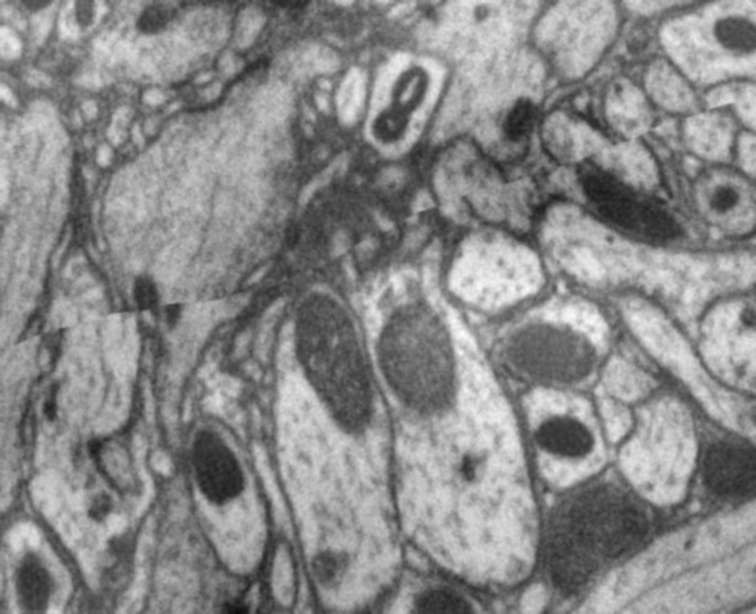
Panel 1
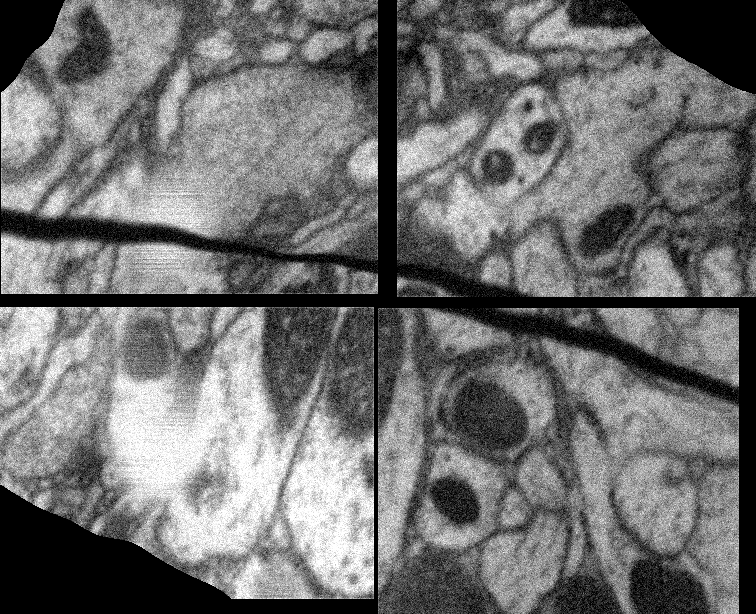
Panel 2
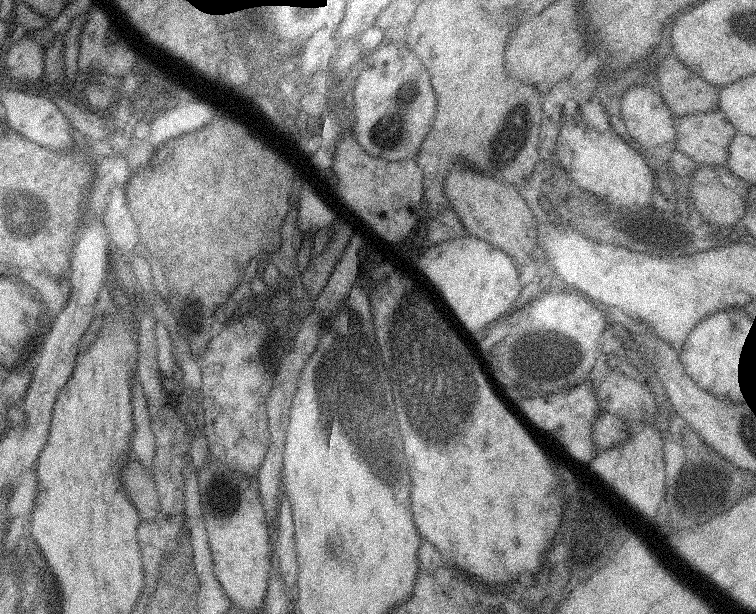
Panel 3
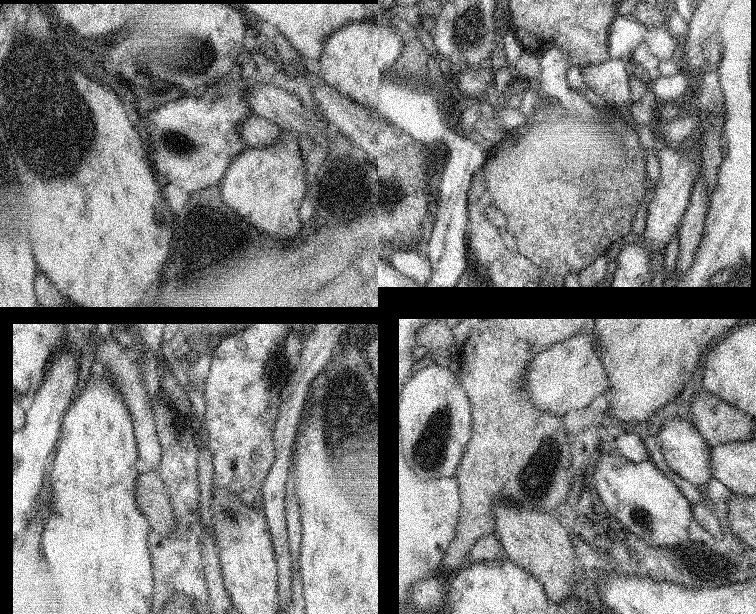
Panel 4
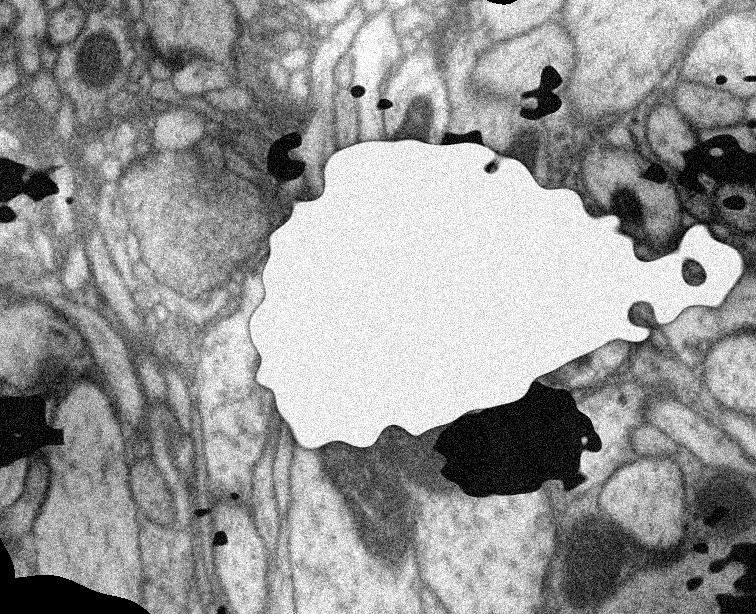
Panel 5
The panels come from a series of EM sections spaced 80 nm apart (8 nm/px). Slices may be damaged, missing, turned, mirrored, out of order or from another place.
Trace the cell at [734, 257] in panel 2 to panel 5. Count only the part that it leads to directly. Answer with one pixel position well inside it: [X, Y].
[670, 135]

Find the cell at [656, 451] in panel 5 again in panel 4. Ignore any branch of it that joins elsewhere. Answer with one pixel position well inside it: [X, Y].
[257, 132]

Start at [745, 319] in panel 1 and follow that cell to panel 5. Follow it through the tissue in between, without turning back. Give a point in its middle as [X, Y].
[746, 374]

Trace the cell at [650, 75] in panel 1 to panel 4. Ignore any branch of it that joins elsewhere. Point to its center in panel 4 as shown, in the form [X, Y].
[717, 422]

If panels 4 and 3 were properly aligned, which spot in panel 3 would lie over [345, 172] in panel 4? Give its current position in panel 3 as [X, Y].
[706, 478]

